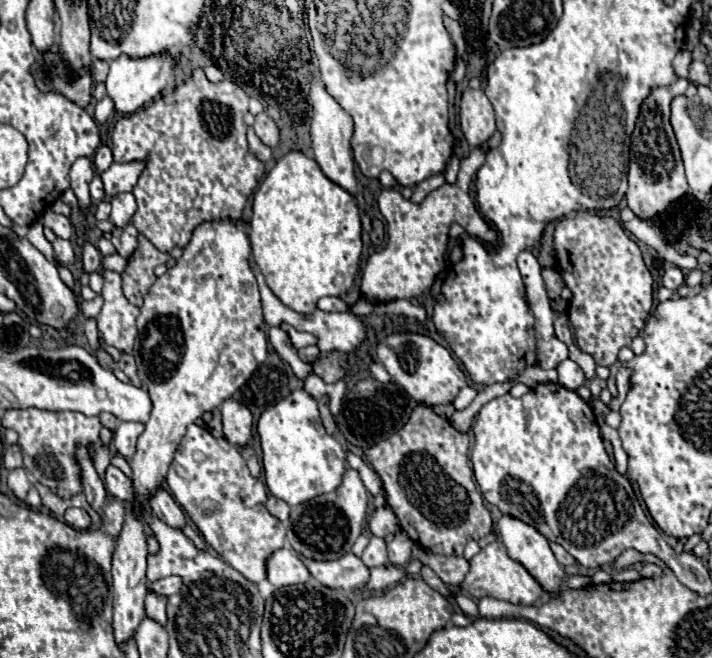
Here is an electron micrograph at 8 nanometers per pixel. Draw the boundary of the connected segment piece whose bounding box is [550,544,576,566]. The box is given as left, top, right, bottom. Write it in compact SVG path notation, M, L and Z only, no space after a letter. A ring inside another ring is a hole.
M550 544L550 548L552 548L556 560L558 560L562 566L572 566L572 564L576 564L576 560L574 560L560 544Z

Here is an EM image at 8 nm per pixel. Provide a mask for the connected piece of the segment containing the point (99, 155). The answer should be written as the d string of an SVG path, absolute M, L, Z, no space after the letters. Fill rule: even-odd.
M100 146L96 150L96 154L94 154L94 166L96 166L96 170L102 174L104 170L110 168L110 164L112 164L112 152L110 152L110 148L108 146Z

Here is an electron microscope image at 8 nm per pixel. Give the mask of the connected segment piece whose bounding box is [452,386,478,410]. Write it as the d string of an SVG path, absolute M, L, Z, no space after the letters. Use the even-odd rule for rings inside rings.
M464 386L464 388L458 392L456 400L452 402L452 404L454 404L454 408L456 408L456 410L466 408L466 406L476 398L476 394L478 394L478 390L476 390L474 386Z

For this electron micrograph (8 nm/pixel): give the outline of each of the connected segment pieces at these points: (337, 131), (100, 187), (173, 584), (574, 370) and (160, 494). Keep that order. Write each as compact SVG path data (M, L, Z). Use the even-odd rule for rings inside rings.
M314 72L310 76L310 104L312 104L312 150L314 160L322 168L322 172L348 190L350 194L356 192L356 178L354 178L354 160L350 150L350 138L354 134L354 120L352 116L336 102L334 96L328 94L326 86L320 80L320 74Z
M96 174L94 180L90 182L90 196L92 196L92 202L94 202L94 204L104 198L104 184L102 184L102 180L100 180L98 174Z
M168 576L168 578L162 578L162 580L156 580L148 586L150 592L154 594L162 594L162 596L172 596L180 590L180 578L178 576Z
M564 360L562 364L558 364L556 370L560 370L560 384L566 386L568 390L578 390L580 386L586 384L586 376L582 368L572 360Z
M158 488L150 496L150 502L148 504L150 504L150 510L156 516L160 516L160 520L164 520L168 526L182 528L186 524L186 518L184 518L182 508L176 504L176 500L164 488Z

